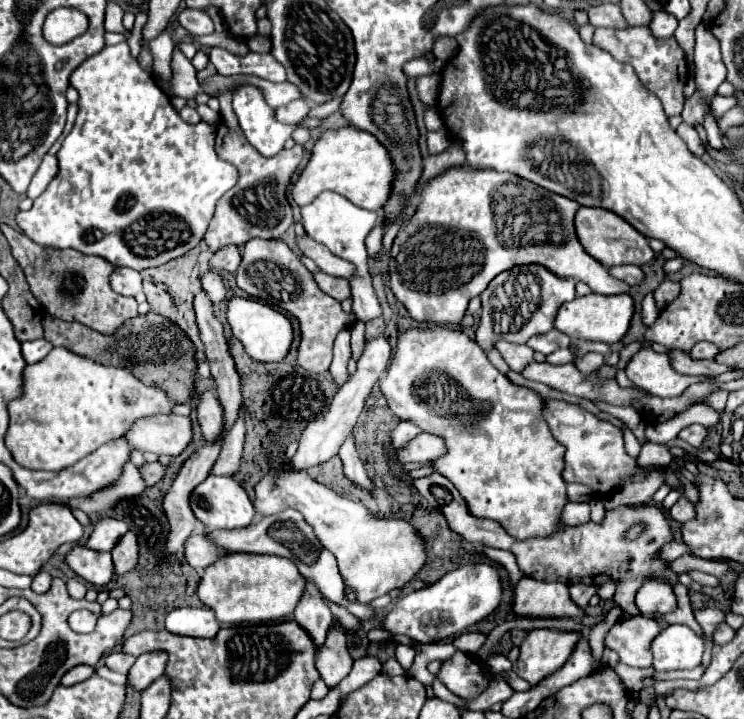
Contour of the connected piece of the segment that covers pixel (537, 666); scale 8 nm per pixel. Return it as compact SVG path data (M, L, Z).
M550 628L530 630L512 670L526 682L540 684L570 660L578 640L578 632L558 632Z

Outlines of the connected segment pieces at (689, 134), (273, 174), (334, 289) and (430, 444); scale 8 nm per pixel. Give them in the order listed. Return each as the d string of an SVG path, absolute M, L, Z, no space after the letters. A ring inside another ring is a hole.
M680 124L678 126L678 136L688 144L688 148L690 148L690 152L692 154L696 154L696 156L702 156L704 152L706 152L706 148L704 148L704 144L702 144L702 140L700 140L700 136L698 136L698 132L692 128L692 126L688 126L688 124Z
M230 92L222 93L218 98L220 100L220 116L222 122L216 130L216 154L234 164L238 168L238 184L234 188L230 188L216 204L216 212L214 218L210 220L210 226L204 234L204 240L208 244L208 248L212 252L222 250L224 246L244 246L246 242L250 242L252 238L262 238L262 240L278 240L292 224L294 224L294 216L292 216L292 208L286 200L286 186L290 182L290 176L294 174L294 170L298 168L302 156L304 156L304 148L302 146L294 146L292 150L282 150L272 158L264 158L258 154L258 150L254 146L250 146L250 142L244 138L236 114L232 112L232 94Z
M314 272L314 280L316 280L318 288L322 288L322 292L326 292L328 296L332 296L340 302L350 298L350 286L348 286L346 278L330 276L330 274L324 274L324 272Z
M422 434L422 436L416 436L408 448L398 450L398 460L402 464L406 462L424 464L426 460L436 460L438 456L444 456L444 454L446 454L446 444L440 436Z

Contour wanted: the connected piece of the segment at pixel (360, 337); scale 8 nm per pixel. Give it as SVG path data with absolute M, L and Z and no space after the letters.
M354 322L352 328L352 358L354 360L360 360L360 354L362 354L362 346L366 344L366 328L364 328L364 322Z

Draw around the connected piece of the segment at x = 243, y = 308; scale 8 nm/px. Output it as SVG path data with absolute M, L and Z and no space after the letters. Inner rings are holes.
M234 296L232 300L228 300L226 318L232 328L232 336L236 340L240 340L240 344L244 346L244 352L250 358L254 358L258 362L280 362L286 356L286 352L292 344L292 326L290 326L290 320L284 314L280 314L278 310L270 308L268 304L264 304L260 300Z

